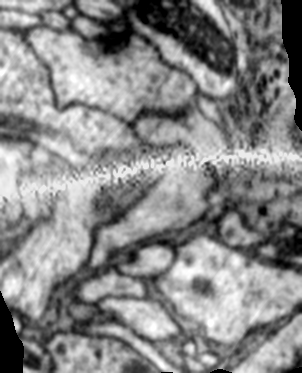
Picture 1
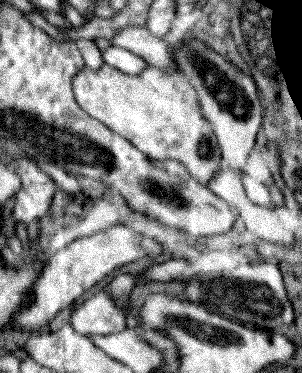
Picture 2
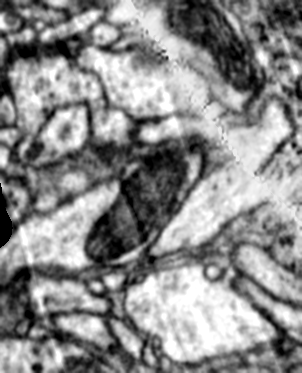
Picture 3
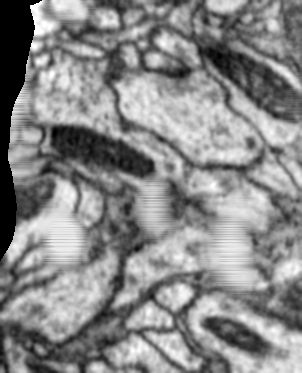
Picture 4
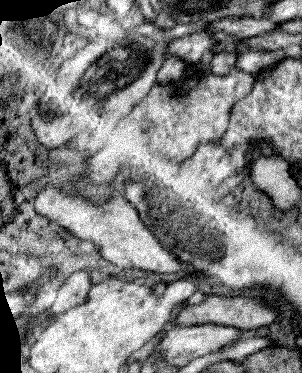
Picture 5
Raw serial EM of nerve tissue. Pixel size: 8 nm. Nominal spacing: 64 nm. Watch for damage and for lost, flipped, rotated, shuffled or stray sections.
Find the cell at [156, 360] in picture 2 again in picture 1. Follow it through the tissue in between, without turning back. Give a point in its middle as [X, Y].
[150, 319]

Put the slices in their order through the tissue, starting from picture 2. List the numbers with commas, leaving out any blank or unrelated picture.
2, 4, 1, 5, 3

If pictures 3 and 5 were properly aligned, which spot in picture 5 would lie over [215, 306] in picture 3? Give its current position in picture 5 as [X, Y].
[87, 319]

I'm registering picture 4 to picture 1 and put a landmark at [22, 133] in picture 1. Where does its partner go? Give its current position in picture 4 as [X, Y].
[90, 153]

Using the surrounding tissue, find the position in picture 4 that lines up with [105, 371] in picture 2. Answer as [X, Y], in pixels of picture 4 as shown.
[166, 368]

